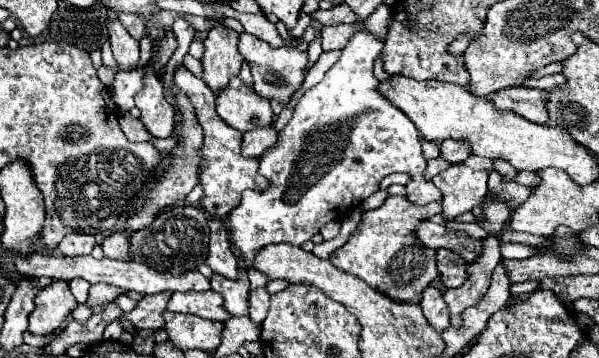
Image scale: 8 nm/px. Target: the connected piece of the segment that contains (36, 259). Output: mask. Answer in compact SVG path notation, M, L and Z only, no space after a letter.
M34 253L30 257L20 257L16 255L16 267L20 273L26 275L48 275L52 279L62 279L62 281L72 281L76 277L86 279L88 283L110 283L110 285L118 285L126 291L140 291L146 295L154 295L154 293L162 293L162 291L208 291L210 289L210 281L200 273L200 271L190 271L190 273L182 273L182 275L170 275L170 273L162 273L156 271L148 265L136 263L136 261L114 261L114 259L94 259L92 255L86 257L54 257L54 255L44 255L44 253Z

